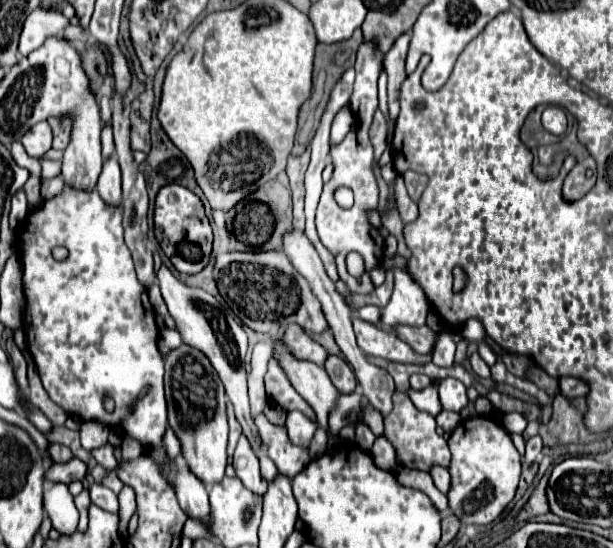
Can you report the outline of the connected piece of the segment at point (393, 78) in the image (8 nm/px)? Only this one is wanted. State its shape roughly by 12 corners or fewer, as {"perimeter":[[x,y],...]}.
{"perimeter":[[410,33],[384,55],[390,113],[400,111],[398,93],[406,79]]}

